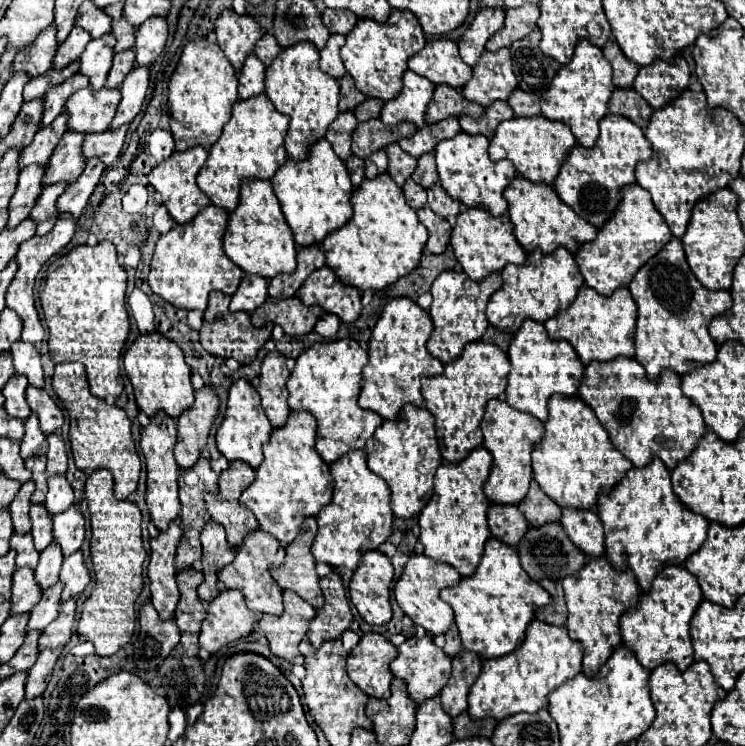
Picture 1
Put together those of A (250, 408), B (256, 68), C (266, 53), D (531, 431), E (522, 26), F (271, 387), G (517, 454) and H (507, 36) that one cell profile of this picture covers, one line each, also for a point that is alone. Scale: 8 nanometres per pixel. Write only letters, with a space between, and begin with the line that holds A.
A
B
C
D G
E H
F

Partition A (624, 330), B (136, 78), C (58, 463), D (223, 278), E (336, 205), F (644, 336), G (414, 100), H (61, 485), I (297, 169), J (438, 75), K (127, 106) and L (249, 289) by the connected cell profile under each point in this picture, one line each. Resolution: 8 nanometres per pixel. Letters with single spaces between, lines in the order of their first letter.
A
B K
C
D
E I
F
G
H
J
L

